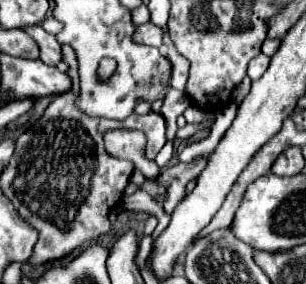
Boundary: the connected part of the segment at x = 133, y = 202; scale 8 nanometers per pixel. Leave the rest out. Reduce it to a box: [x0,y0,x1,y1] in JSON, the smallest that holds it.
[123,188,169,242]

